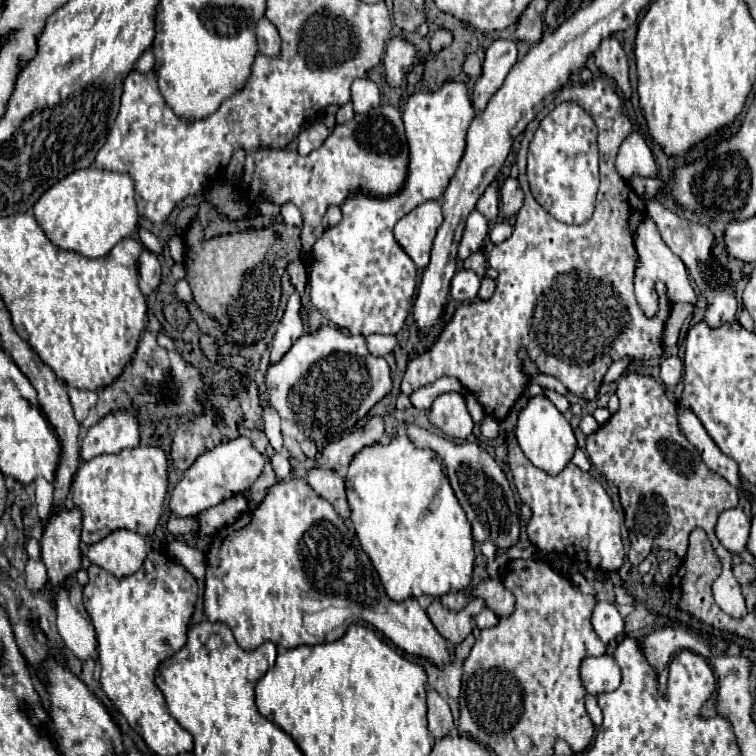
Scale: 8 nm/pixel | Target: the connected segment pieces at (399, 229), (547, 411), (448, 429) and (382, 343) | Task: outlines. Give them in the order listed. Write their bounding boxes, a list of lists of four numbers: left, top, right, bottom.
[[395,200,443,268],[515,396,577,476],[429,392,473,440],[367,334,397,356]]

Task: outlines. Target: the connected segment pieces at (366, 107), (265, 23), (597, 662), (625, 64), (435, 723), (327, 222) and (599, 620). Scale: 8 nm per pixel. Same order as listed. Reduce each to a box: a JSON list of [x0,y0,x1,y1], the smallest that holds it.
[[351,78,379,112],[255,18,279,56],[581,654,621,696],[593,36,633,98],[427,690,453,740],[321,206,341,228],[591,602,623,644]]

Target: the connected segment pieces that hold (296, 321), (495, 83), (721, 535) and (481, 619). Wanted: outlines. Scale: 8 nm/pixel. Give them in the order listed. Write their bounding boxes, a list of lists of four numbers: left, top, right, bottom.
[[271,292,305,364],[471,38,517,112],[717,508,749,554],[477,608,499,630]]

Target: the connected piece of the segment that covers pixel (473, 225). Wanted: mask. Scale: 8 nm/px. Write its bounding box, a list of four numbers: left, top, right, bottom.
[459,210,489,260]

